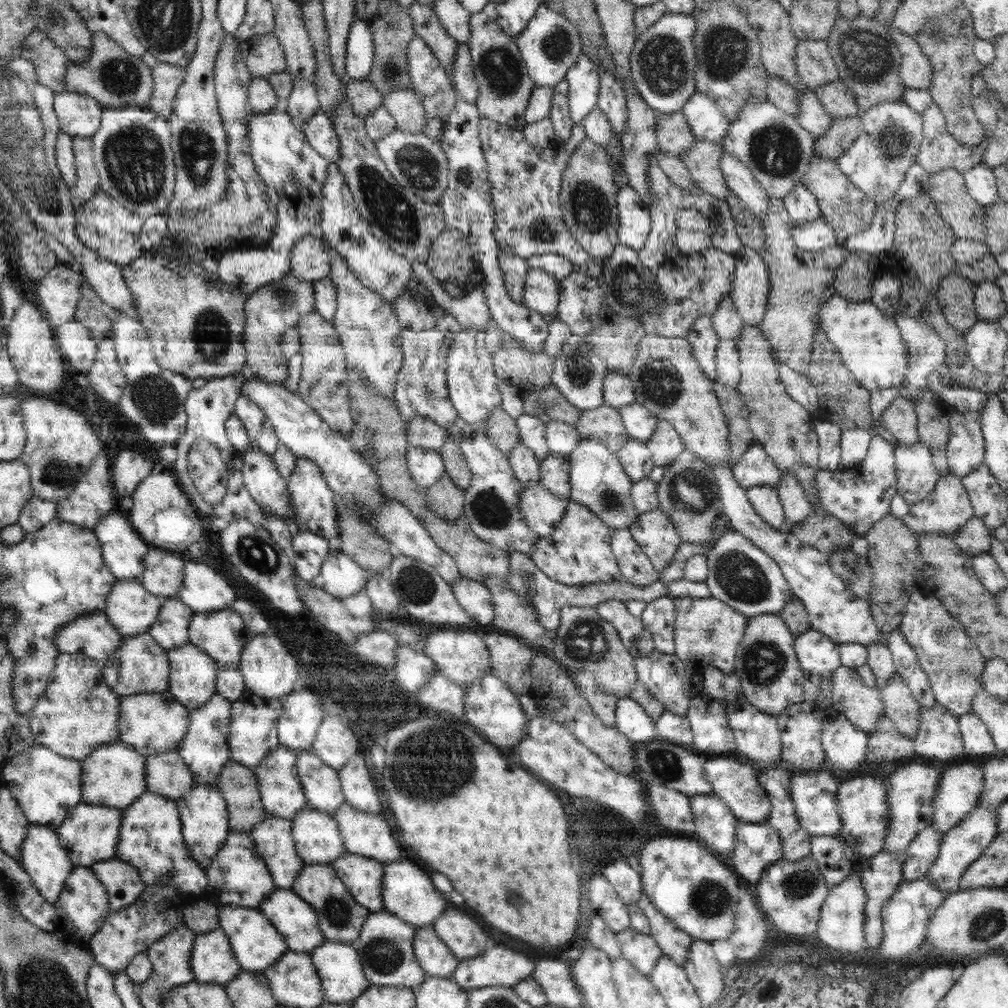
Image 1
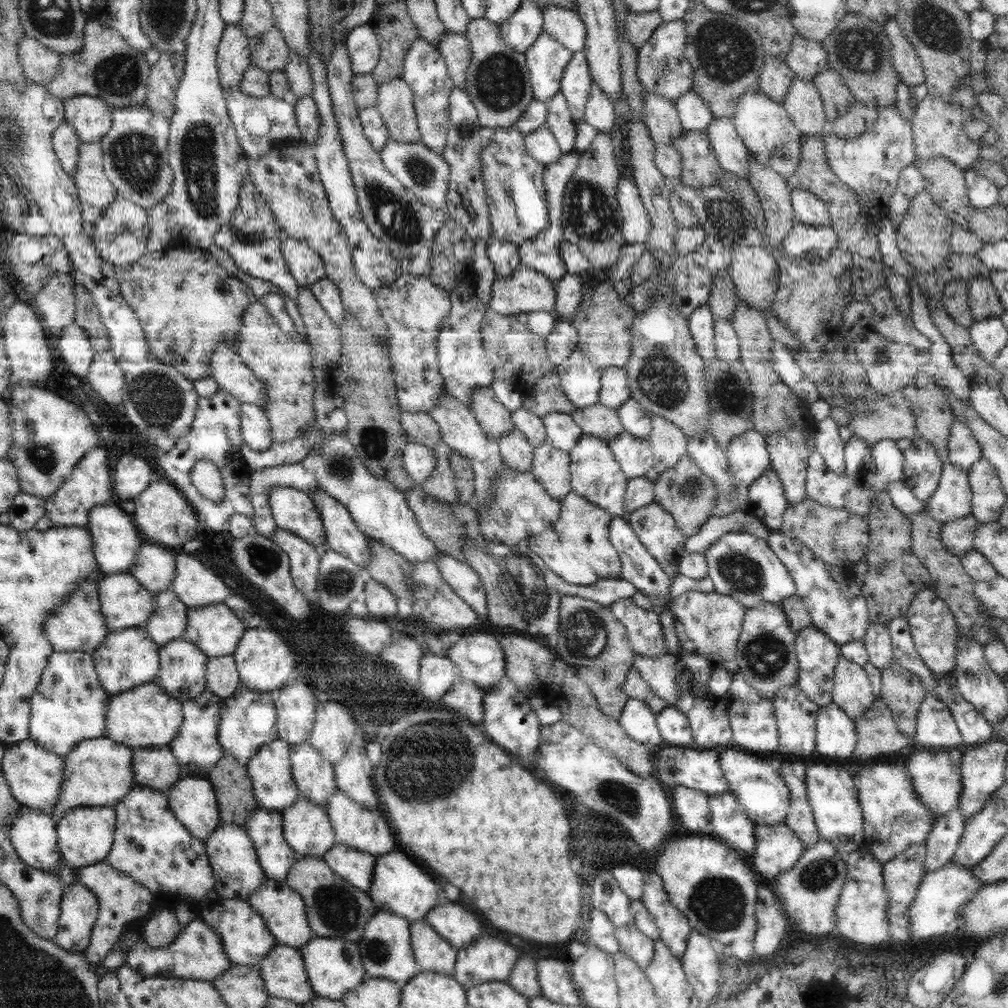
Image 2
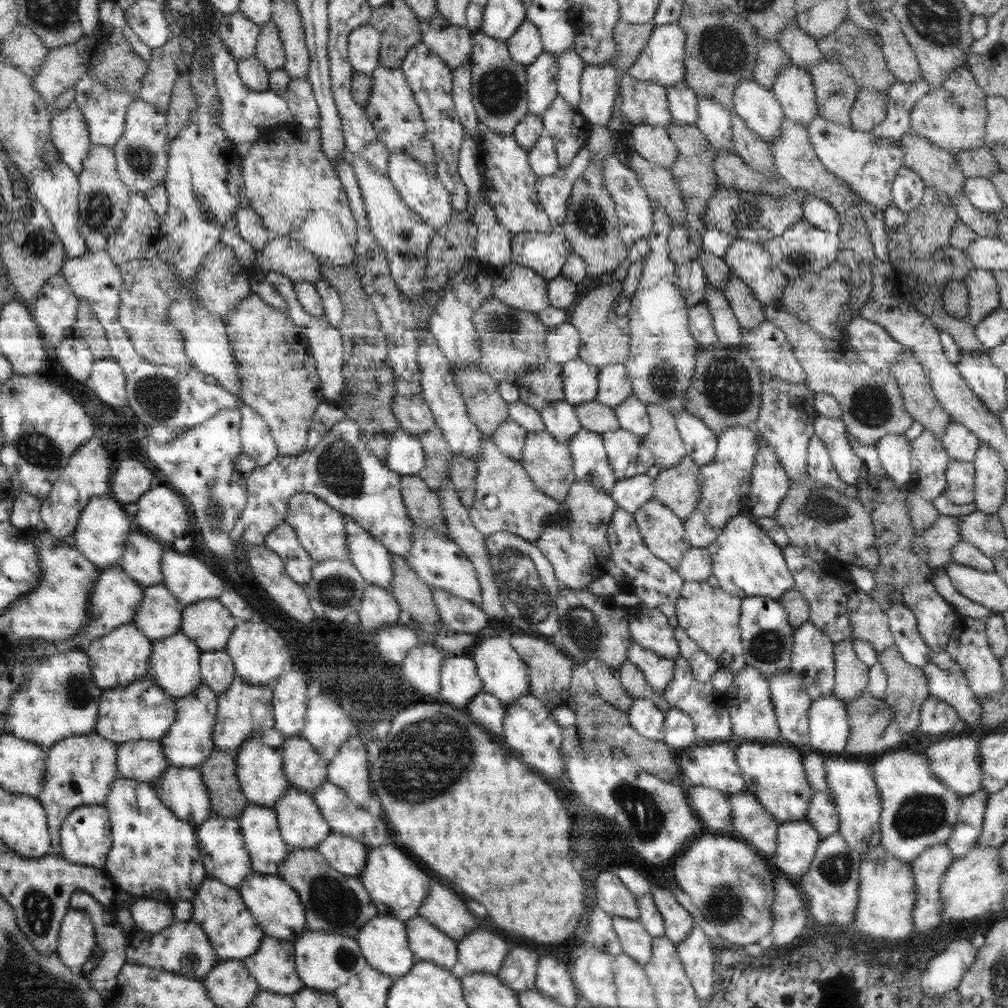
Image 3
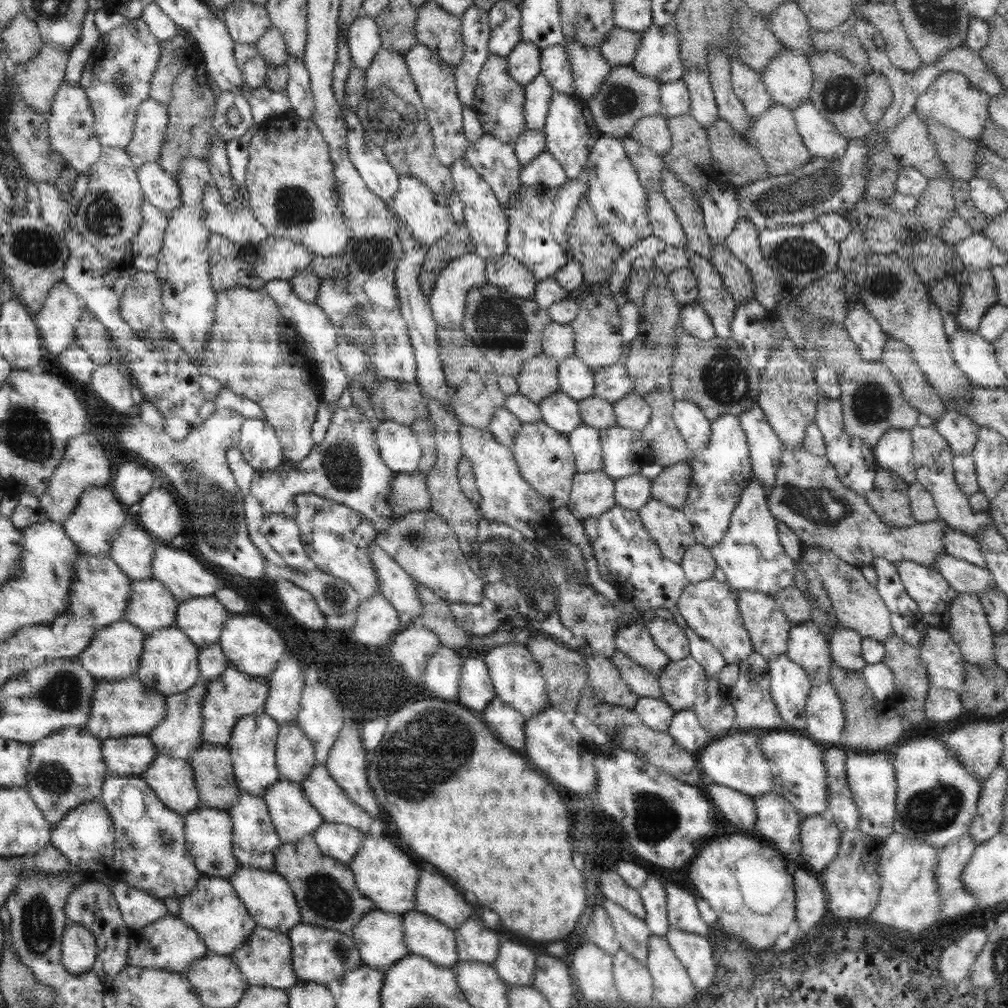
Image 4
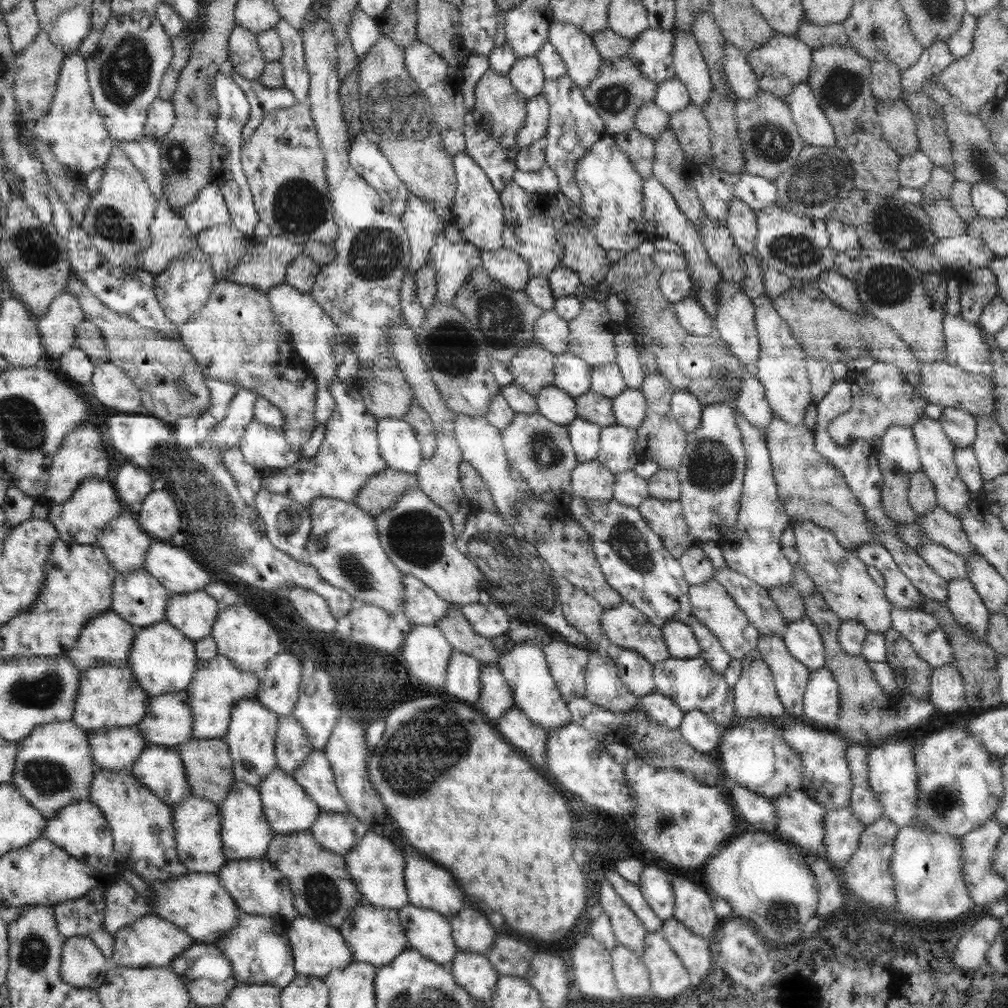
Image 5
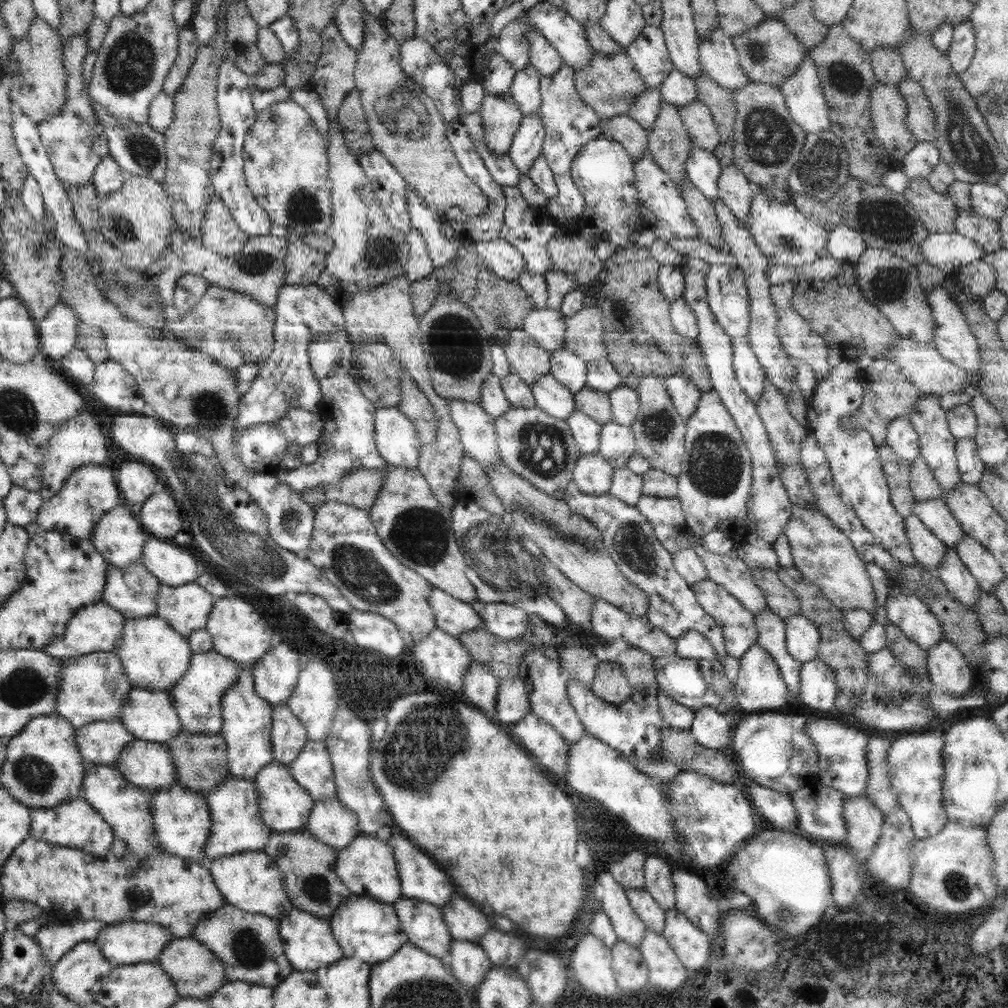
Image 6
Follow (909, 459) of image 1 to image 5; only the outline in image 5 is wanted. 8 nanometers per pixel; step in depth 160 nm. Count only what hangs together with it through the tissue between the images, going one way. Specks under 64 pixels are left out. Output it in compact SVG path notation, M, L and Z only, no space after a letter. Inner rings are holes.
M925 414L920 417L920 420L916 421L916 424L911 426L911 429L918 445L921 472L926 474L934 485L937 506L960 518L970 502L971 492L967 489L964 481L960 479L954 461L955 446L948 436L944 434L940 421L930 419Z

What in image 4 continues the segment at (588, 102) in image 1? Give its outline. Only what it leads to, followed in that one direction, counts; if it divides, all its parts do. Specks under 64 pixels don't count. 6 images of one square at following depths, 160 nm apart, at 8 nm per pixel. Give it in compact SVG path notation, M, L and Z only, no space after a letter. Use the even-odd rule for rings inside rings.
M564 44L541 49L540 58L541 73L553 90L574 95L574 75Z

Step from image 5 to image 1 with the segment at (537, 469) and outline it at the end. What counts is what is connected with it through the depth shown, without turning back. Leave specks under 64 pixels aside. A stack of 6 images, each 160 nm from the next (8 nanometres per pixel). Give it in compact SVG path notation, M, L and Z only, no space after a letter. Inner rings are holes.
M548 454L540 461L540 482L552 494L563 499L571 498L569 456Z

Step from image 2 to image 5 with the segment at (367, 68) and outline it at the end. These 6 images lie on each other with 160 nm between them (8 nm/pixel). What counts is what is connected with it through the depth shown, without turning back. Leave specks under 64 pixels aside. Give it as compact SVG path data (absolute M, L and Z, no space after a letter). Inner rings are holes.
M358 6L353 10L348 32L358 62L372 50L382 33L378 19L368 16Z

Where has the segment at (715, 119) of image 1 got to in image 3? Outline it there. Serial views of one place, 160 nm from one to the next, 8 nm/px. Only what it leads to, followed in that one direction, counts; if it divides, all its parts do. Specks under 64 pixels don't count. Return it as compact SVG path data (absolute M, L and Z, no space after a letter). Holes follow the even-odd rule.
M685 81L666 87L672 122L679 125L692 125L698 118L697 94Z

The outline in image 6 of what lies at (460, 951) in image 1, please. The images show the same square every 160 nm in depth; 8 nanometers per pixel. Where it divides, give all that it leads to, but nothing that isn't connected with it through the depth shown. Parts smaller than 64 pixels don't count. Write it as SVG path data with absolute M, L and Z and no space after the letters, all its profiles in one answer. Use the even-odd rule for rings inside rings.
M402 836L390 838L388 844L393 848L403 896L434 904L440 909L448 904L452 898L452 882L436 862Z

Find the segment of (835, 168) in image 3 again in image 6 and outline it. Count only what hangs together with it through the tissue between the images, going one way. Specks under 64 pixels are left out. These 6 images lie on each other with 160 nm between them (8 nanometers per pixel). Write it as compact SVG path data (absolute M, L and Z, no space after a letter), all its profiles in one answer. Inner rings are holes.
M809 50L805 54L803 63L783 82L780 90L785 98L785 103L789 108L789 113L806 134L818 134L823 131L830 131L832 125L829 120L828 105L822 90L822 81L819 79L818 71L814 61L809 55Z

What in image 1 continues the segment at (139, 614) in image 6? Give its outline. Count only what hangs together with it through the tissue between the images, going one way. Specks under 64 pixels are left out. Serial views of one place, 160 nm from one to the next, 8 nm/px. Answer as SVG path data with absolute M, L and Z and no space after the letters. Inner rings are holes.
M175 597L163 598L157 621L148 632L167 651L189 642L188 627L193 611Z

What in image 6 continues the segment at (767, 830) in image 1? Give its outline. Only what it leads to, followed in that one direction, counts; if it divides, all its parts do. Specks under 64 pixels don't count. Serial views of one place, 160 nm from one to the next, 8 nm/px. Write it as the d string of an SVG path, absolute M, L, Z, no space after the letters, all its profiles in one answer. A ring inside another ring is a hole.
M865 795L850 797L846 799L844 805L848 838L843 846L864 861L882 836L882 825L886 815L872 805Z

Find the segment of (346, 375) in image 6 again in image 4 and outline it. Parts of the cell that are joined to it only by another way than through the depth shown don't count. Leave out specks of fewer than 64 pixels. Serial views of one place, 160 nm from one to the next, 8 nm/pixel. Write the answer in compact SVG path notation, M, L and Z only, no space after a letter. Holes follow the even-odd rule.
M350 404L348 408L337 408L324 440L315 444L304 460L298 463L284 460L277 468L256 470L249 494L260 502L263 517L269 512L294 517L297 514L296 496L314 493L364 515L373 523L377 533L386 532L394 517L389 490L395 473L380 457L375 431L366 412L355 404Z

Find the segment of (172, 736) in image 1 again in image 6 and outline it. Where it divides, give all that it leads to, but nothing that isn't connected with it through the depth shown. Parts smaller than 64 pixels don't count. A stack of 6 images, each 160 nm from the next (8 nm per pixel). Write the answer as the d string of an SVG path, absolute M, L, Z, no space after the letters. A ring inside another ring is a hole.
M94 652L63 661L54 714L80 728L91 722L120 721L122 707L133 686L115 652Z

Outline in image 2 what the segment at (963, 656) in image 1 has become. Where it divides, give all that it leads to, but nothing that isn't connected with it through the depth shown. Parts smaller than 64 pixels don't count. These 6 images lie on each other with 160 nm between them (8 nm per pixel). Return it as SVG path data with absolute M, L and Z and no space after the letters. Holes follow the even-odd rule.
M922 589L915 594L909 605L909 613L905 616L911 627L910 632L924 664L933 672L933 676L952 675L955 678L957 644L960 639L955 616L950 608L932 589Z

